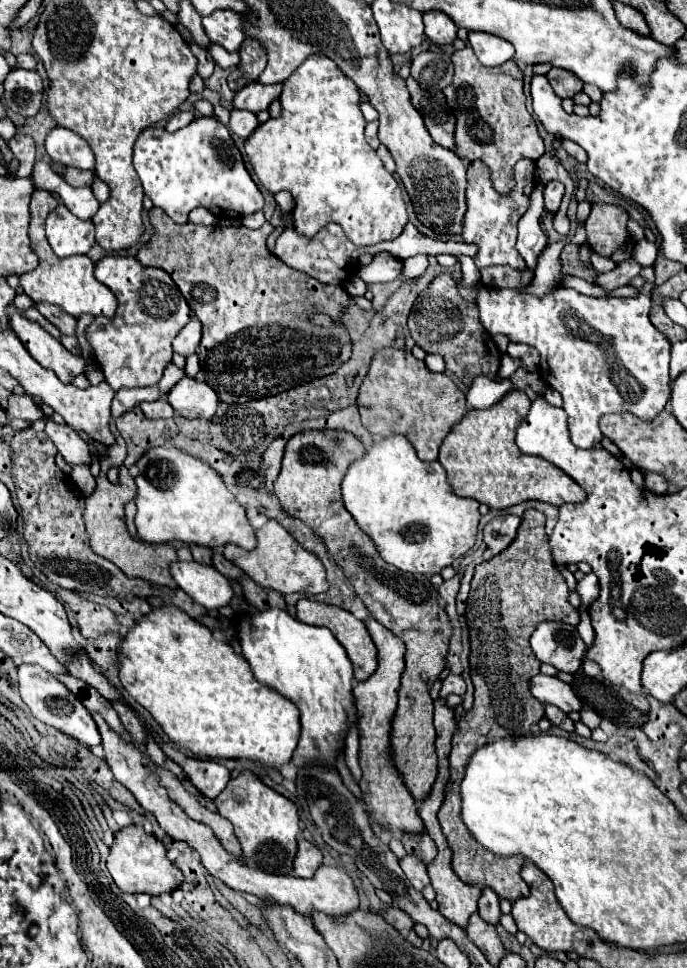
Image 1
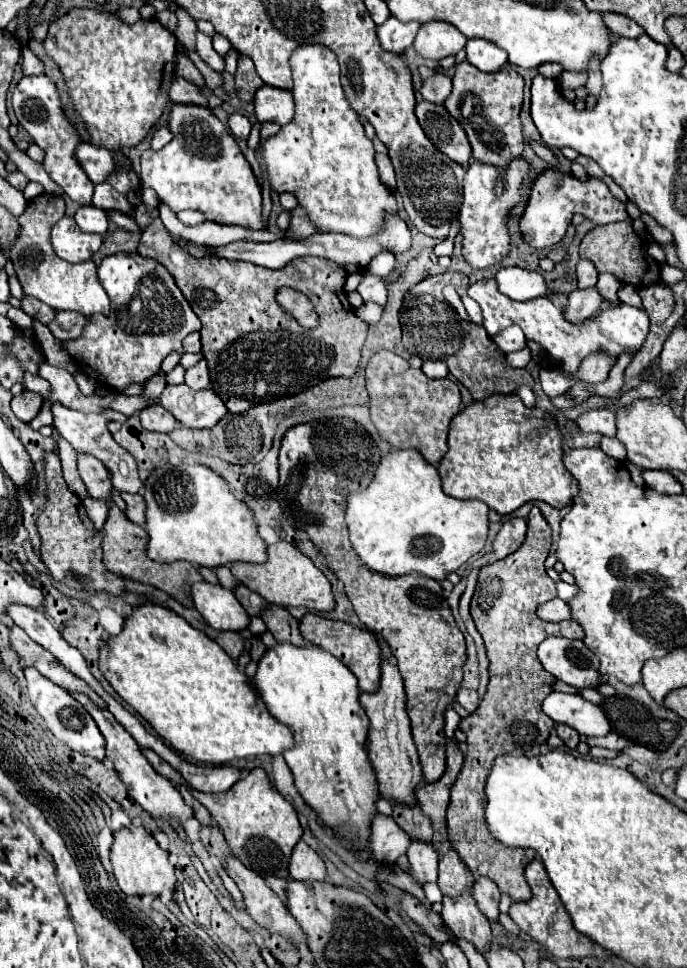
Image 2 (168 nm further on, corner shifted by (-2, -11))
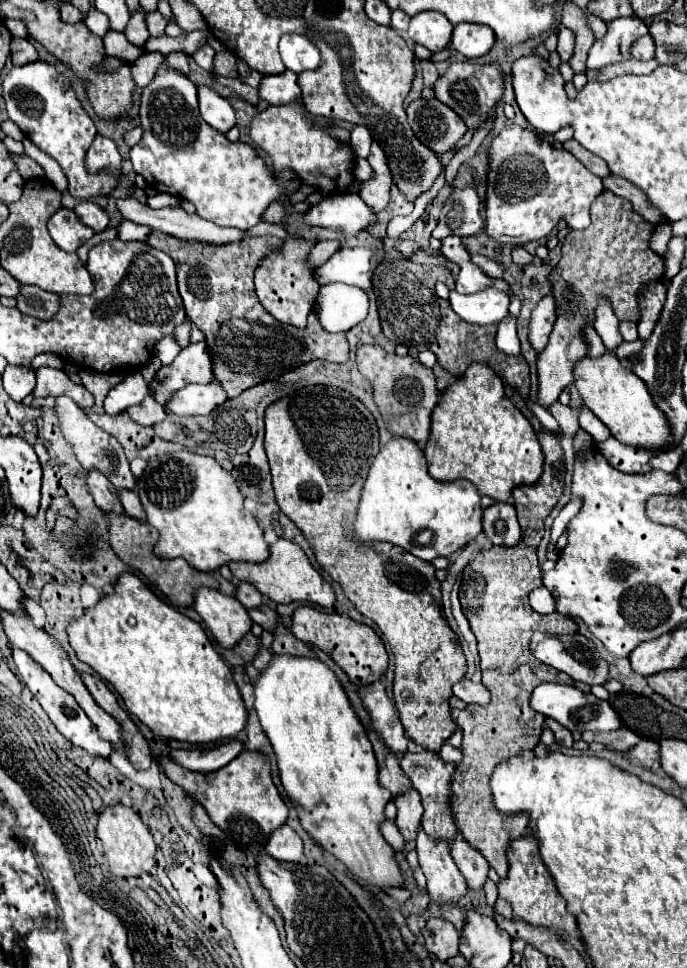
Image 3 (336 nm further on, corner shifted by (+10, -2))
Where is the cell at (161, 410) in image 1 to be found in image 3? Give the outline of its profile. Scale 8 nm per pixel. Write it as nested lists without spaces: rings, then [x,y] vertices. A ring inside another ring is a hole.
[[[148,395],[148,397],[144,397],[142,403],[130,407],[130,409],[128,409],[128,415],[130,415],[136,423],[150,427],[150,425],[156,425],[160,419],[164,419],[164,417],[166,417],[166,411],[164,411],[164,407],[162,407],[160,403],[156,403],[156,401],[152,399],[152,395]]]

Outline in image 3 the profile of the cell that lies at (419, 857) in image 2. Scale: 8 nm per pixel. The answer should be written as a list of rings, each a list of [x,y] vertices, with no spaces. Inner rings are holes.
[[[408,789],[408,793],[402,793],[400,797],[392,797],[394,805],[398,807],[396,827],[400,829],[404,839],[414,839],[416,829],[422,823],[422,803],[416,789]]]

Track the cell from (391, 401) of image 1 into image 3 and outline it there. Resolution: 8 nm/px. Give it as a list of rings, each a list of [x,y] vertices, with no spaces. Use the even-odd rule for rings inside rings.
[[[364,345],[356,355],[360,373],[374,383],[374,401],[382,411],[388,431],[392,431],[396,437],[408,437],[424,449],[430,433],[430,415],[436,401],[440,399],[432,369],[424,367],[410,355],[390,355],[380,345]]]

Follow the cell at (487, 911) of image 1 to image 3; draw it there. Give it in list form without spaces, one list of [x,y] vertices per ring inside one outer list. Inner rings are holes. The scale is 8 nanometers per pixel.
[[[456,833],[454,841],[450,845],[450,855],[452,855],[454,863],[458,865],[460,873],[464,875],[468,887],[482,889],[484,881],[488,879],[488,861],[484,859],[484,855],[478,849],[474,849],[472,845],[468,845],[460,833]]]

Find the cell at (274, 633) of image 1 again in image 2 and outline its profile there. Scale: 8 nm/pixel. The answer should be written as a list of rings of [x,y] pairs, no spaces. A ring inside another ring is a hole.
[[[278,642],[260,658],[254,686],[268,706],[268,712],[282,724],[288,724],[294,734],[294,750],[284,752],[284,760],[294,774],[296,790],[300,796],[334,832],[340,832],[342,836],[354,840],[354,846],[366,844],[370,836],[370,820],[376,814],[374,802],[378,800],[378,788],[376,776],[366,756],[368,718],[358,704],[360,692],[356,676],[336,656],[328,654],[320,646],[292,646]]]

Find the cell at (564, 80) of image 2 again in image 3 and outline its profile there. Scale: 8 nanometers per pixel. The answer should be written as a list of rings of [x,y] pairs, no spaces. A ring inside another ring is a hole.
[[[560,27],[558,33],[558,55],[562,61],[568,61],[572,57],[574,49],[574,33],[568,27]]]

